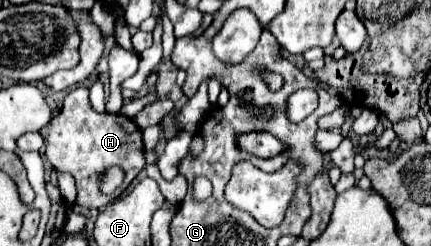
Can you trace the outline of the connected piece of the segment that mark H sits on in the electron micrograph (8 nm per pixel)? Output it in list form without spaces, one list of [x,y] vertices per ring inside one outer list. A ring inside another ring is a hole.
[[[77,87],[71,93],[65,95],[61,111],[49,121],[47,127],[43,127],[45,137],[45,157],[47,161],[61,173],[71,173],[77,181],[77,205],[83,205],[87,209],[99,209],[115,201],[129,183],[139,175],[139,171],[145,167],[143,157],[143,135],[141,129],[135,127],[135,123],[129,117],[123,115],[111,115],[111,113],[97,113],[89,105],[89,89]],[[117,165],[125,171],[125,183],[113,191],[113,195],[101,195],[97,191],[97,171]]]

